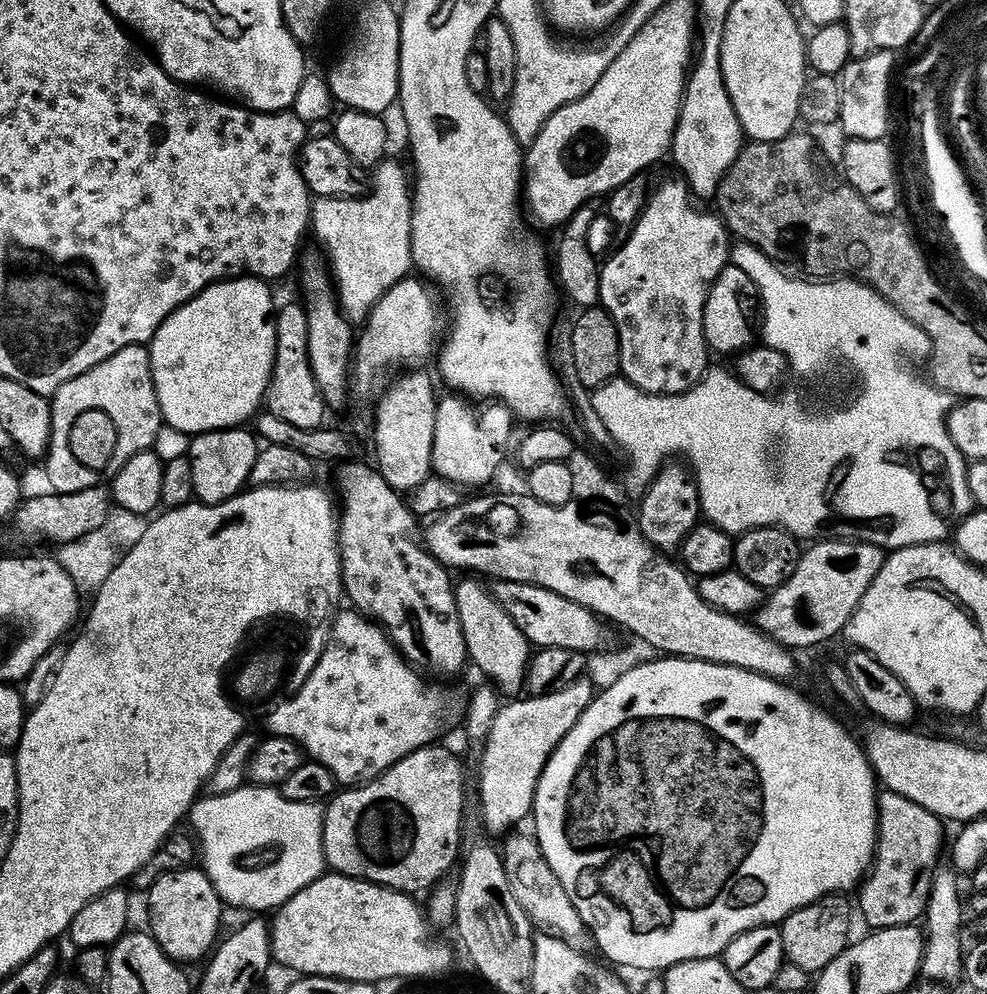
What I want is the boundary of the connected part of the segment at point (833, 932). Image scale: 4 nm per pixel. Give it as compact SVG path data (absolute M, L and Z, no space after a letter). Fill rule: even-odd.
M840 894L823 896L821 900L794 910L785 920L780 921L778 927L787 963L802 966L802 970L810 974L818 974L823 968L830 966L830 962L834 962L838 954L842 954L842 950L850 942L848 904L844 900L847 899Z

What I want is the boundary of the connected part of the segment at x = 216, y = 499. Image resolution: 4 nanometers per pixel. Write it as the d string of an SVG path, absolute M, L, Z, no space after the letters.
M247 427L218 428L215 432L202 432L191 437L192 440L186 449L186 455L190 462L192 476L194 477L194 497L201 504L221 504L223 500L229 500L248 484L248 475L254 466L254 458L258 451L258 440Z

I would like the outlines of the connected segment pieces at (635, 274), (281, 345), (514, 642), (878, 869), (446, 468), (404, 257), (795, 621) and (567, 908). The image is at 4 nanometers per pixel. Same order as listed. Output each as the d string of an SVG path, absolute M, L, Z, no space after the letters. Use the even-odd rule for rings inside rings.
M683 179L664 180L651 189L648 201L632 232L608 261L599 265L599 303L610 314L618 330L620 372L644 392L659 396L678 394L693 388L709 367L710 349L704 341L702 314L714 278L730 260L730 233L719 215L699 212Z
M303 303L284 304L281 308L279 305L275 309L274 319L276 321L276 357L272 363L272 378L266 393L267 411L278 414L278 418L283 418L293 426L321 427L325 423L326 405L310 368L306 342L308 327Z
M476 578L455 581L456 609L462 626L462 638L466 642L468 660L476 663L480 672L485 672L487 679L501 693L516 694L525 687L525 672L528 669L530 645L527 638L514 626L514 618L502 610L502 606L493 597L487 587L479 584Z
M881 791L876 798L876 850L872 853L871 865L859 885L860 912L869 929L889 928L903 924L916 924L923 917L924 907L930 894L930 882L937 868L941 867L940 851L945 851L944 828L940 817L930 814L926 806L910 802L897 792Z
M441 395L436 401L432 470L461 489L476 488L499 470L507 452L509 455L514 417L503 402L485 403L485 408L479 412L468 405L471 403L463 395L448 395L452 396Z
M391 158L375 165L370 187L363 196L318 196L313 199L310 226L324 243L322 252L330 265L340 306L349 321L367 320L382 294L413 271L411 225L410 178L404 174L403 166Z
M820 538L809 544L812 545L809 548L807 545L801 551L798 566L794 566L794 574L790 574L782 586L771 589L754 613L755 626L789 650L812 648L815 644L824 644L835 636L839 637L850 622L858 602L862 602L862 594L870 590L870 582L874 582L878 570L882 570L886 555L885 549L865 540Z
M511 833L504 839L500 848L501 860L507 870L508 881L514 890L514 898L522 906L528 919L541 931L564 939L575 948L586 950L591 947L592 939L581 916L573 908L569 895L562 888L562 882L554 874L540 853L540 846L531 835Z

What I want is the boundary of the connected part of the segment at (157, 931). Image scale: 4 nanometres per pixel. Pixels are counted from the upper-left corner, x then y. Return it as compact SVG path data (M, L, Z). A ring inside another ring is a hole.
M196 866L163 872L153 882L152 887L147 889L146 896L148 896L149 924L147 927L158 942L158 946L162 946L162 950L171 960L203 961L216 948L218 937L221 935L222 901L214 890L207 872Z

